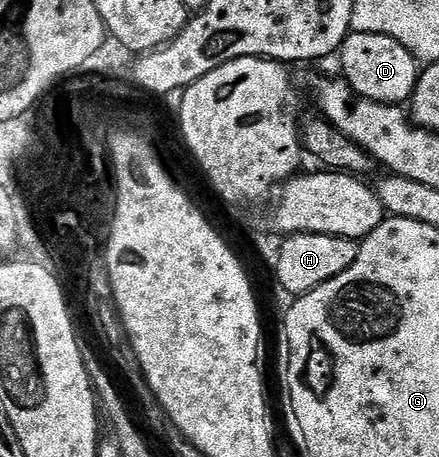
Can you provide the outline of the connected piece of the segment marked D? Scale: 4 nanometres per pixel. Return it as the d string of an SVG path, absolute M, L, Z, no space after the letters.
M353 32L344 39L338 52L339 59L341 76L357 98L375 103L395 106L407 102L419 79L420 67L416 57L388 35Z

